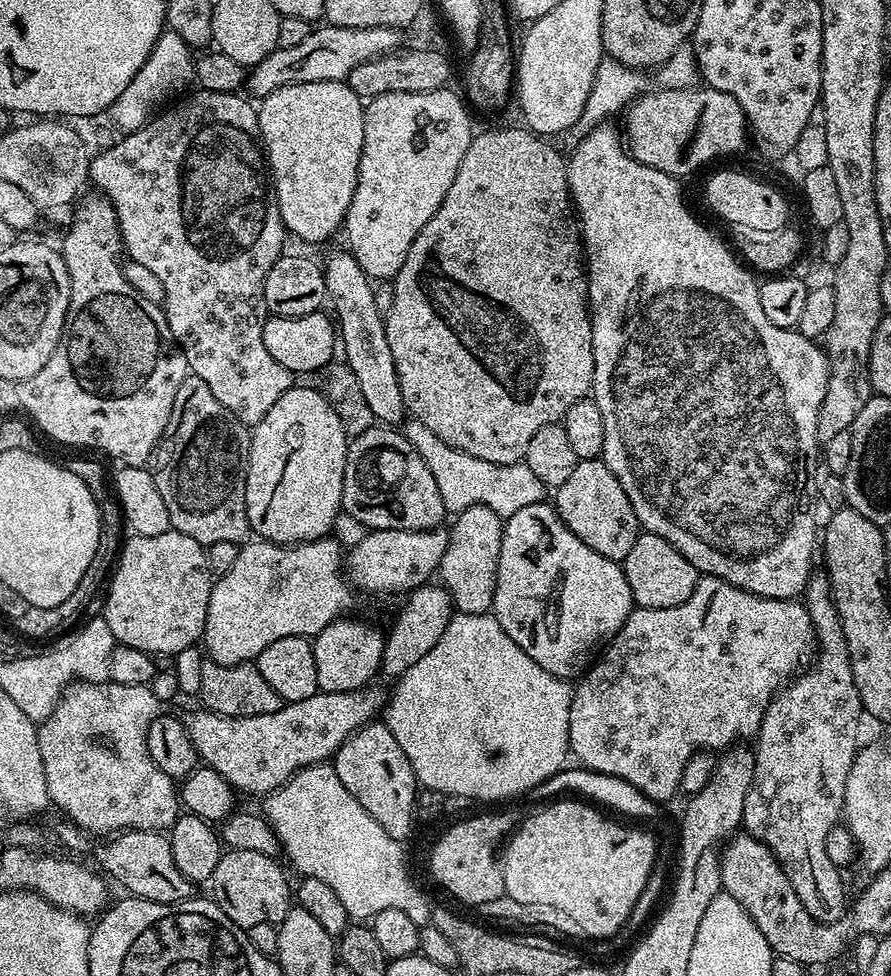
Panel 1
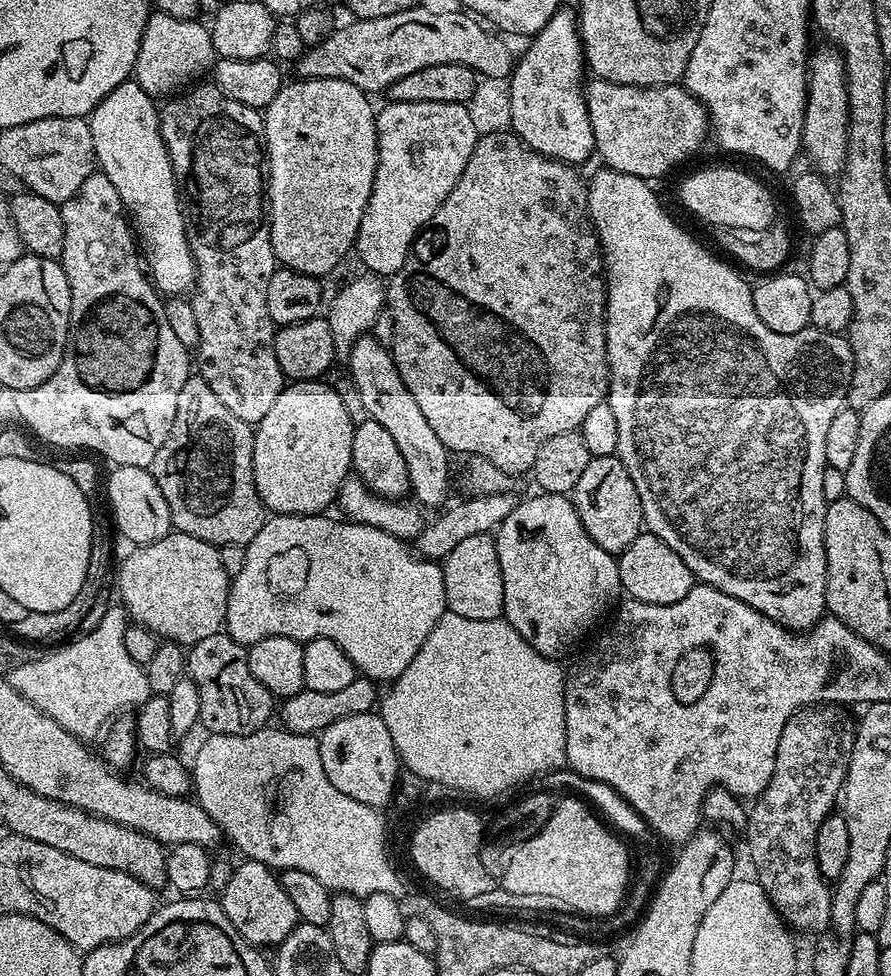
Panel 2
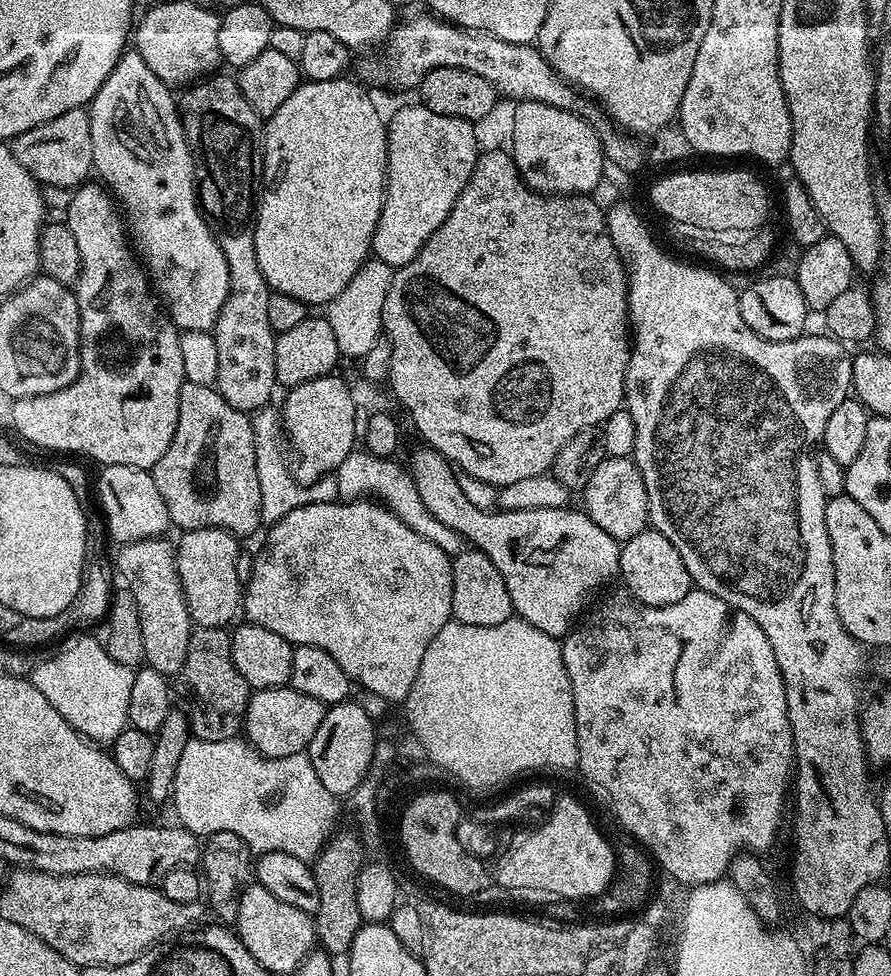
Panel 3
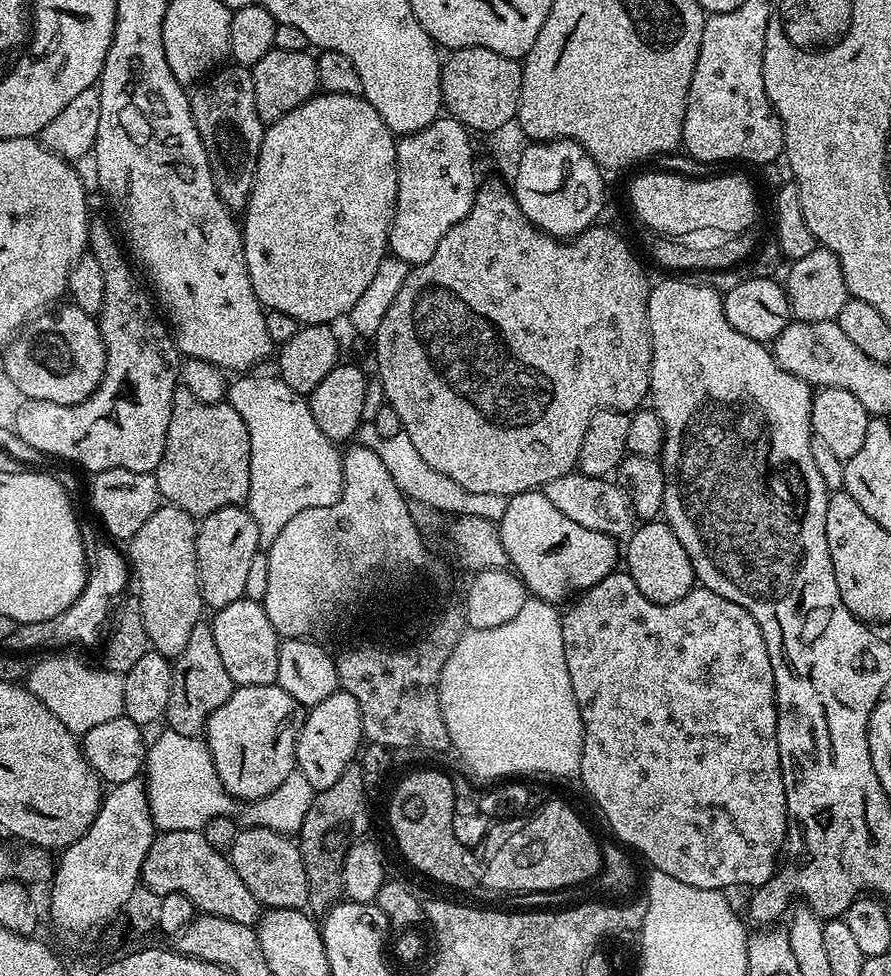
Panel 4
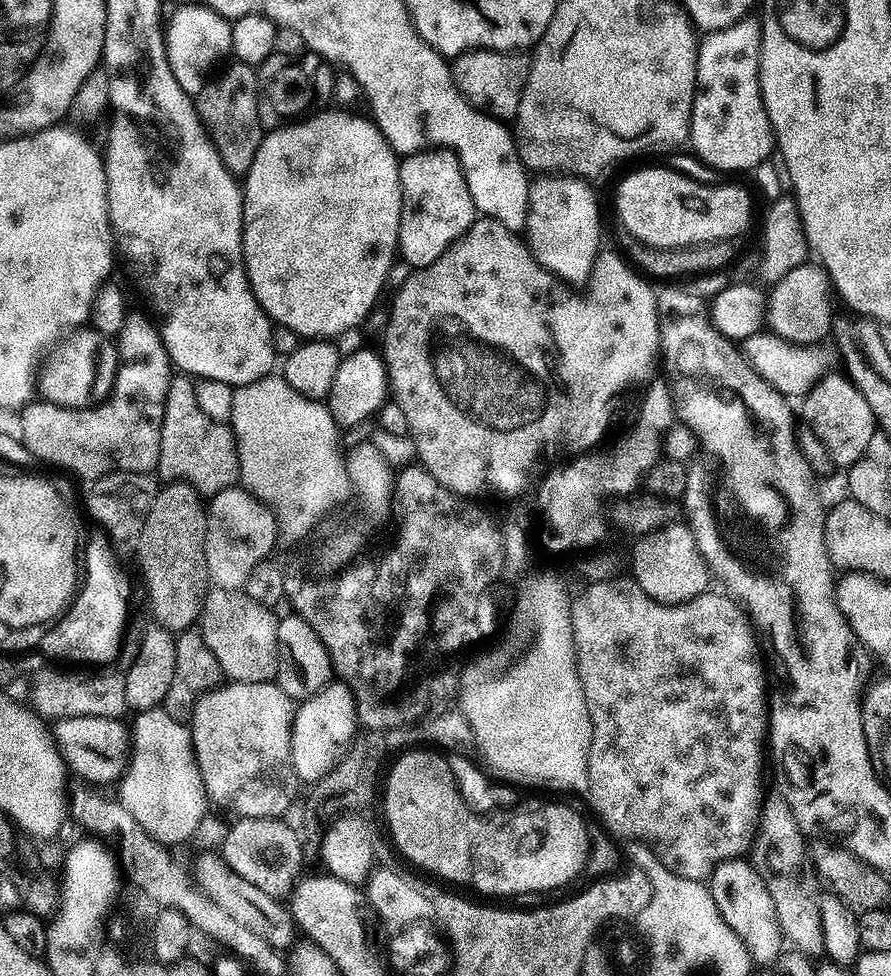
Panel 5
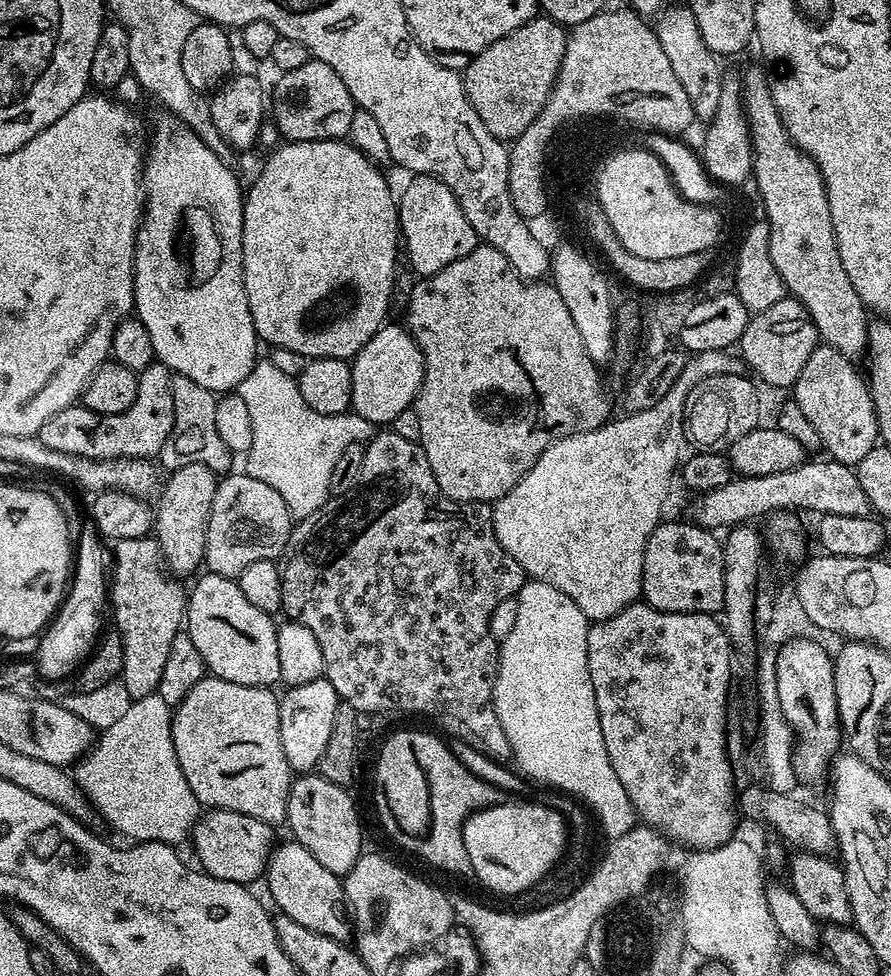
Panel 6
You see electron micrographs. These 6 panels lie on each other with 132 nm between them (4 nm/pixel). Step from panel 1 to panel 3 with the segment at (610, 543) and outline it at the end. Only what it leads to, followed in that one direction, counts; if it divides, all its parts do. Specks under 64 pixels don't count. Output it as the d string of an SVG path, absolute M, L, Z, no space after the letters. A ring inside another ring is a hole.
M608 456L597 466L582 489L584 495L583 511L588 513L610 538L623 542L634 538L634 534L643 532L649 527L648 495L646 482L642 482L642 474L635 460L626 456Z

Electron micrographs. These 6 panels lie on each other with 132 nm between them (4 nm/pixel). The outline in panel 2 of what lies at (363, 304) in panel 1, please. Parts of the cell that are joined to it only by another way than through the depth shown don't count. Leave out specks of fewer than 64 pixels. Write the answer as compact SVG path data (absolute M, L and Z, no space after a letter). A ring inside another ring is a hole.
M370 334L362 335L349 350L346 363L348 363L347 375L362 397L362 406L366 406L368 419L378 422L378 426L383 426L393 436L398 450L402 450L402 458L406 458L408 483L411 495L413 497L416 495L415 503L425 509L443 509L450 500L448 497L450 450L444 445L442 438L434 434L430 422L426 422L418 402L414 402L414 394L406 390L406 382L402 382L402 374L398 374L398 366L394 362L389 345L378 342Z

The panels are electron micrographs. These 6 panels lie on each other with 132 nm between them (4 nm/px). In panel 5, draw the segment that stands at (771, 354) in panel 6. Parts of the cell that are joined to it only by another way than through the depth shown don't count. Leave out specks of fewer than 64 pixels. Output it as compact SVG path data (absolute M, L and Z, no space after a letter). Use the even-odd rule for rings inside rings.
M812 262L799 264L794 270L790 270L790 274L786 274L786 278L771 285L767 293L764 309L767 331L791 344L819 345L819 340L831 333L834 319L832 306L828 302L828 292L830 296L830 281L822 268Z

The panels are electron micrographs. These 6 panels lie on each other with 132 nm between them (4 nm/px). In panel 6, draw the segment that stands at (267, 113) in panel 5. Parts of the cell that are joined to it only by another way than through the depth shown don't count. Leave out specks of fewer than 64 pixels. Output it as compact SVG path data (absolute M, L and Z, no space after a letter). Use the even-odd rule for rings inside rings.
M309 58L306 66L290 70L279 77L276 89L270 92L270 116L276 125L276 131L285 141L293 140L343 140L350 133L350 122L356 112L356 103L352 100L346 82L326 66L326 62Z

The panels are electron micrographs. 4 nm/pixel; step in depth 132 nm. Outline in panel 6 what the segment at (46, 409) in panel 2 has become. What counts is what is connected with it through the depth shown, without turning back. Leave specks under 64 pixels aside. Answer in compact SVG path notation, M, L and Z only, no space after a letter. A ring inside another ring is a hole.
M154 362L138 374L138 394L134 406L122 414L99 416L83 406L73 406L54 414L40 428L40 440L50 450L91 460L159 457L162 446L174 426L173 373L166 365Z

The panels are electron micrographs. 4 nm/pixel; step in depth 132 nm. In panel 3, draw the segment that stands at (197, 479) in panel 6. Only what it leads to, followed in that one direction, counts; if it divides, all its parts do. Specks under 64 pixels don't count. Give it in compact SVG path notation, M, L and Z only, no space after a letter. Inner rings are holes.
M168 538L139 540L119 549L116 564L124 575L123 583L130 590L132 600L138 602L138 622L142 622L142 650L144 664L172 678L183 673L186 650L194 631L192 615L182 590L176 569L176 549Z

